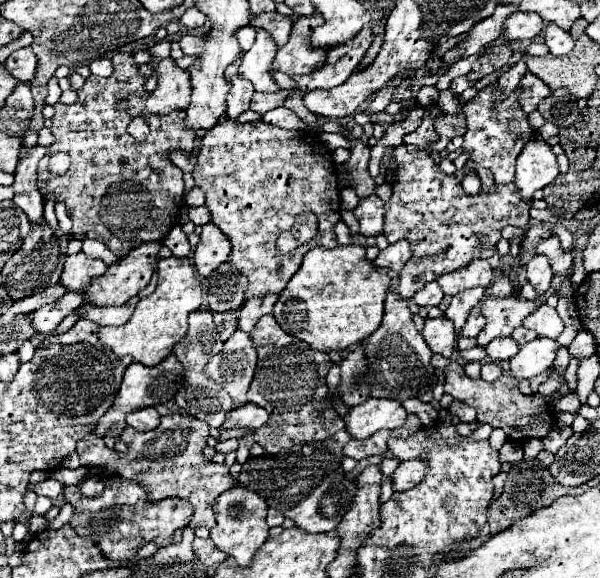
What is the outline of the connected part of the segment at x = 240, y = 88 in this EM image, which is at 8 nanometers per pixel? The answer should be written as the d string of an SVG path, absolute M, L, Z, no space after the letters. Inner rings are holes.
M240 58L230 64L230 68L226 68L226 80L230 80L230 92L226 96L226 112L228 112L228 118L234 120L238 114L242 114L244 110L248 110L248 104L250 104L250 98L252 98L252 92L254 92L254 86L250 84L250 80L242 80L238 76L238 66L240 66Z

